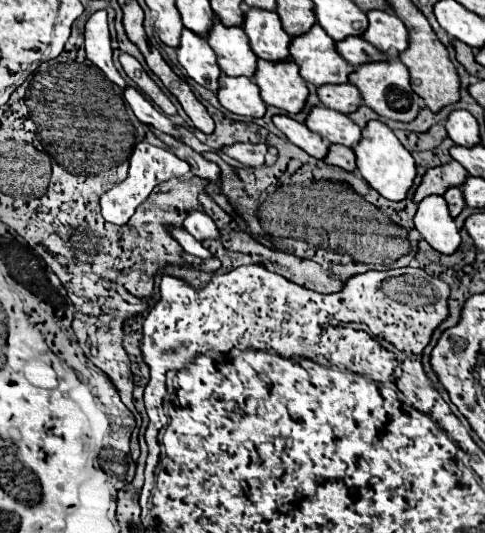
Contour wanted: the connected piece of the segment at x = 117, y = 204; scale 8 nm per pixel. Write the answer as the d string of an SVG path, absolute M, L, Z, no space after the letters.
M139 143L133 149L133 153L129 157L129 165L131 167L129 167L127 179L101 195L101 215L105 217L105 221L115 223L115 225L125 225L129 221L129 217L133 215L133 211L139 207L139 203L143 203L151 195L153 187L157 187L159 183L169 181L173 177L181 177L181 175L189 173L187 161L181 161L171 151L149 145L149 143Z

